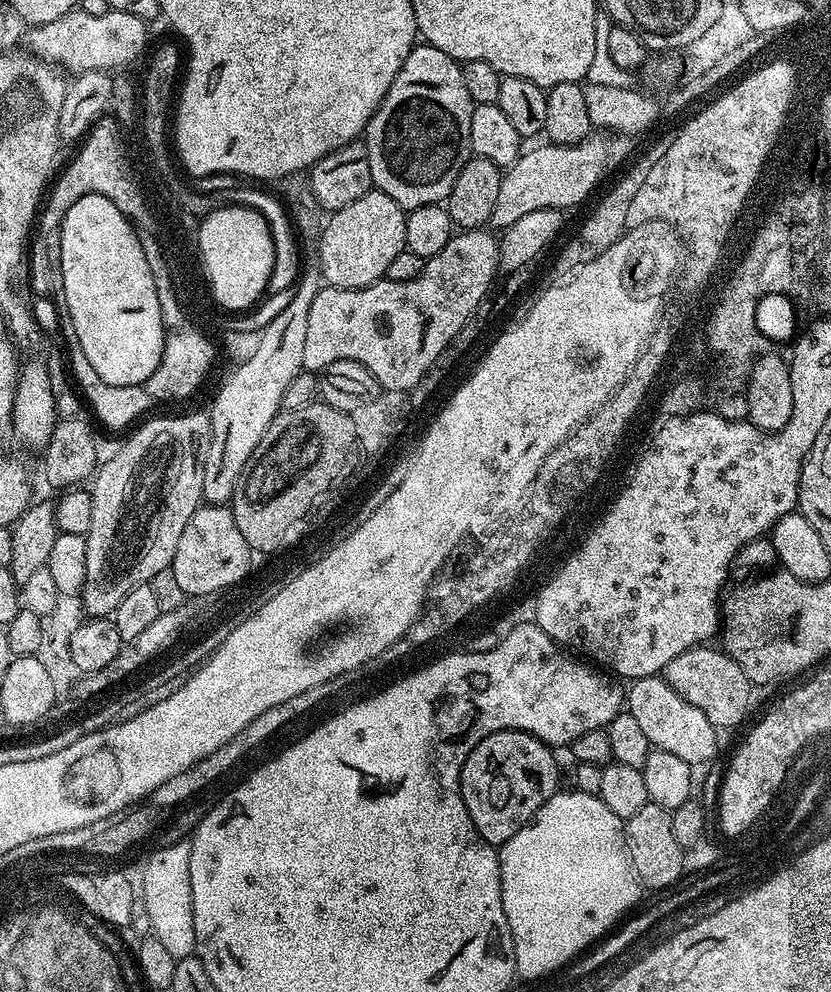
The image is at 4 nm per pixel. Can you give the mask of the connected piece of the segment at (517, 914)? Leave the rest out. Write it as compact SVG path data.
M564 791L551 796L534 814L532 821L522 826L522 830L507 840L498 852L502 897L516 935L520 968L530 974L560 964L576 948L608 927L612 918L636 899L636 884L622 855L625 821L618 819L599 796Z

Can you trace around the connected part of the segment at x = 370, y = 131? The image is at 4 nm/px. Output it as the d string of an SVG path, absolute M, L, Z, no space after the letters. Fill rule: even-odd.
M427 42L413 48L406 62L402 62L402 70L398 70L386 98L362 133L364 145L370 154L373 185L394 198L398 207L405 210L447 201L454 178L458 178L462 166L470 158L468 143L473 107L470 90L466 90L464 69L457 61Z

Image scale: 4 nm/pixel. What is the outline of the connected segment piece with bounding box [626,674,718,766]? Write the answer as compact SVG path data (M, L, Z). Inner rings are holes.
M663 675L644 676L641 680L631 681L627 686L626 710L634 714L639 728L645 732L653 749L666 750L693 766L706 763L715 754L718 729L710 722L710 718L706 718L706 714L702 714L702 710L698 710L698 706L690 706L682 694L675 692Z

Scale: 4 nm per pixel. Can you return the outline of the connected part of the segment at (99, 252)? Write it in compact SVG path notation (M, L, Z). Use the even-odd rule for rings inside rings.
M96 192L80 195L84 196L77 200L75 197L69 203L58 237L62 302L68 307L68 313L74 322L74 334L78 334L78 342L82 342L82 354L86 362L94 366L98 378L110 386L143 386L150 374L158 370L164 349L164 323L154 277L132 224L114 202Z

